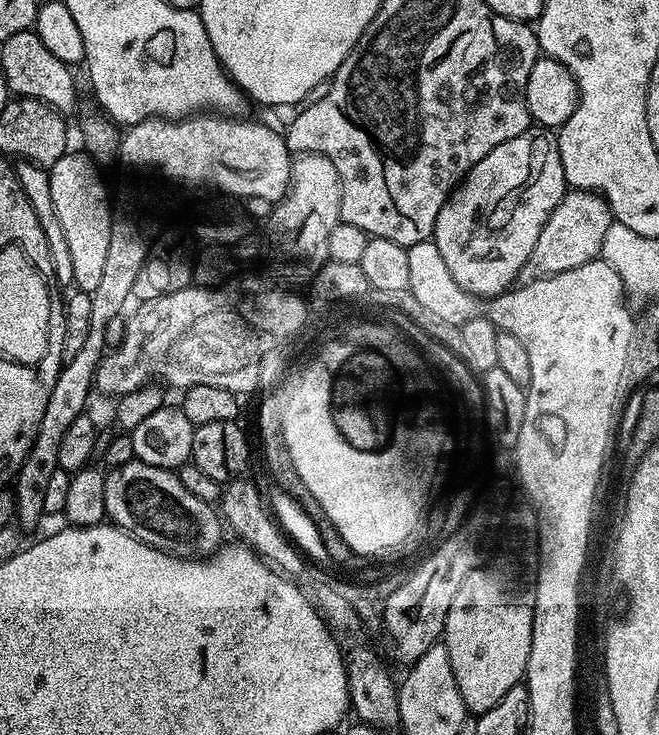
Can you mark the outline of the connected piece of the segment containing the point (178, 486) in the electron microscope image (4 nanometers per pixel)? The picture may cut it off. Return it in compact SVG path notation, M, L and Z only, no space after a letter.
M133 458L130 462L111 469L104 480L107 519L123 532L129 532L134 538L141 540L142 543L181 558L207 558L221 547L222 520L217 509L211 504L202 502L202 498L194 498L194 494L190 494L190 490L182 486L179 475L175 471L150 466Z

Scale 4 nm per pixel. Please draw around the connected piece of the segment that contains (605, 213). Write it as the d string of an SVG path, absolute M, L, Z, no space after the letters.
M565 191L546 226L542 226L542 234L538 234L538 242L530 258L526 258L526 266L522 266L519 283L530 284L554 274L563 274L566 270L578 270L578 266L586 266L597 259L602 250L602 238L607 237L606 230L610 230L612 223L612 211L602 196L595 192Z

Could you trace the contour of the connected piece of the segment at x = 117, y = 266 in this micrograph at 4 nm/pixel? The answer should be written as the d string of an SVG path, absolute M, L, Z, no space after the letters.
M197 114L183 120L153 118L131 125L121 135L118 165L124 171L124 189L120 201L117 199L114 204L110 247L106 250L102 278L98 290L91 293L90 334L86 334L86 342L77 356L61 367L50 398L46 398L46 414L38 422L38 434L14 477L16 520L25 529L34 527L40 516L45 515L42 501L46 486L58 468L58 445L70 422L85 415L88 390L93 389L96 367L106 350L106 322L125 311L124 303L132 296L134 278L138 278L149 247L161 231L160 223L171 214L172 207L187 192L199 188L269 202L281 200L288 192L294 156L288 151L287 139L274 129L248 119L223 114Z

